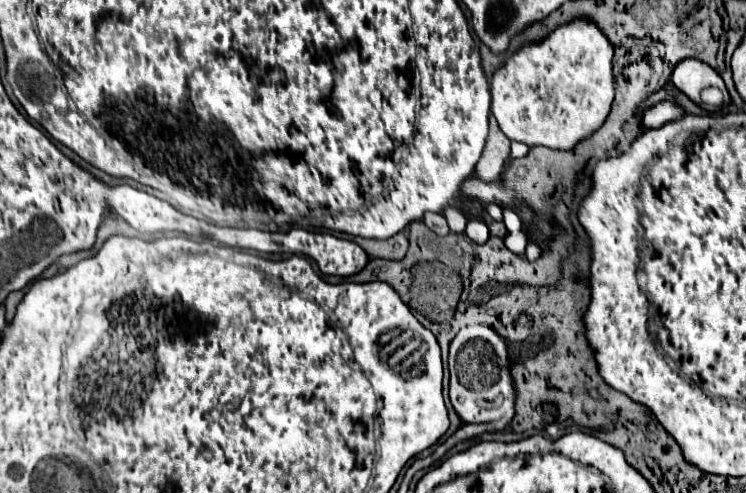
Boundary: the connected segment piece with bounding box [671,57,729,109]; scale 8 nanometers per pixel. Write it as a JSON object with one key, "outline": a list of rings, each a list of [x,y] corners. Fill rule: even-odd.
{"outline":[[[689,57],[685,61],[679,61],[675,65],[675,69],[671,73],[671,81],[679,91],[683,91],[693,103],[697,103],[703,109],[711,109],[699,97],[701,89],[705,89],[705,87],[719,87],[725,95],[725,103],[729,103],[729,93],[725,89],[725,83],[723,83],[721,75],[713,67],[705,65],[703,61],[697,61],[693,57]]]}

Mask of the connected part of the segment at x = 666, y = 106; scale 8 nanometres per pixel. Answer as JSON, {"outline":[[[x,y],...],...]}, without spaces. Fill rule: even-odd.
{"outline":[[[661,101],[651,109],[645,109],[641,113],[641,127],[643,129],[657,129],[673,119],[681,119],[683,117],[683,107],[671,101]]]}

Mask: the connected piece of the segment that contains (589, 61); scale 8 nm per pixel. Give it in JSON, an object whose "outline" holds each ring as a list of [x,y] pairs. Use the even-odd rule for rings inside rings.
{"outline":[[[573,17],[573,21],[559,25],[539,43],[521,45],[491,77],[491,113],[511,141],[521,141],[529,147],[543,145],[551,149],[573,149],[577,141],[589,137],[603,125],[613,97],[613,45],[609,45],[605,33],[601,33],[601,29],[587,17]]]}

